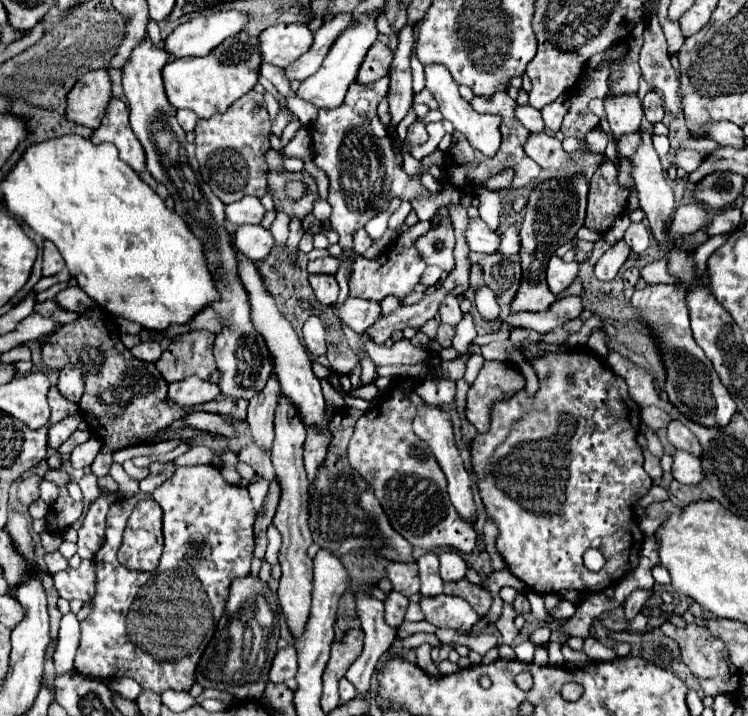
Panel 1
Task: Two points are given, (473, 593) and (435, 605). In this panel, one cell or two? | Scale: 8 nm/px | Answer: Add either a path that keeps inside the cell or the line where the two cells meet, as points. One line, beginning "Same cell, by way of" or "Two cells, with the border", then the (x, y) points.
Two cells, with the border (443, 593), (458, 596), (459, 598), (463, 598), (463, 600), (466, 600), (471, 605), (471, 608), (475, 610), (475, 612), (480, 616), (480, 619)

